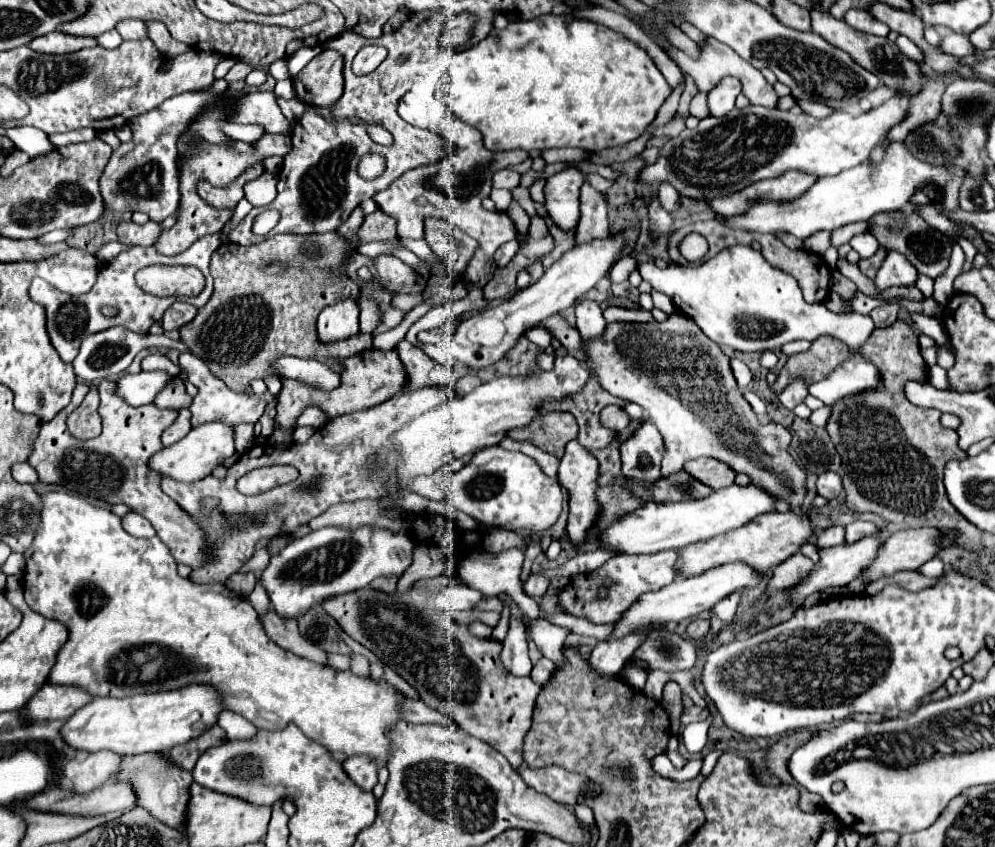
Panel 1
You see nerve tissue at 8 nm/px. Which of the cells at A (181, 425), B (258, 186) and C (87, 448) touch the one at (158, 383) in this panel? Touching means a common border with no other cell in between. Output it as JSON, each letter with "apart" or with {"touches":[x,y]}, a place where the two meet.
{"A":"apart","B":"apart","C":{"touches":[125,400]}}

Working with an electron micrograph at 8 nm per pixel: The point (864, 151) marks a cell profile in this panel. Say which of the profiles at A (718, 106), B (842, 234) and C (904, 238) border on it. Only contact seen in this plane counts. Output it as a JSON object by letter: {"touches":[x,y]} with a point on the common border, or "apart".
{"A":{"touches":[722,116]},"B":"apart","C":"apart"}

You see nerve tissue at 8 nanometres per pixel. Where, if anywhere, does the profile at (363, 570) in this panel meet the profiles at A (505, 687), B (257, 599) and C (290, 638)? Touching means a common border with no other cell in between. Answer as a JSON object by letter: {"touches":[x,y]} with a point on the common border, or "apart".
{"A":{"touches":[343,594]},"B":{"touches":[267,594]},"C":{"touches":[283,616]}}

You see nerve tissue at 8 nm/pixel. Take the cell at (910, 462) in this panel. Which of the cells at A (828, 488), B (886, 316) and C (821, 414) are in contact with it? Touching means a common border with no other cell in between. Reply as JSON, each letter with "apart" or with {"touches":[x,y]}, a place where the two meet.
{"A":{"touches":[841,484]},"B":{"touches":[887,326]},"C":{"touches":[828,417]}}

